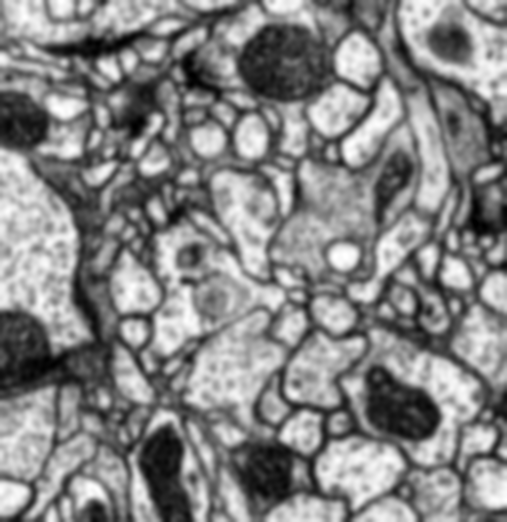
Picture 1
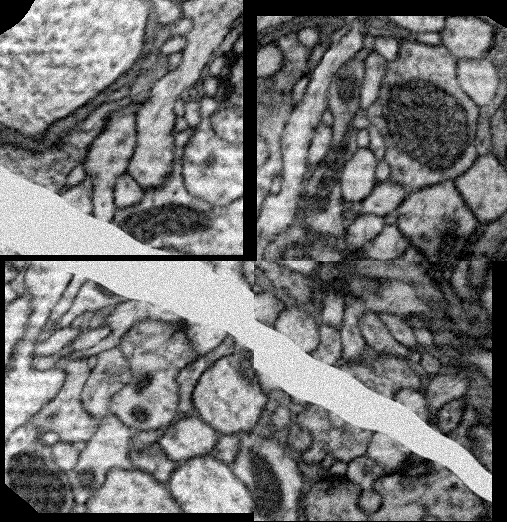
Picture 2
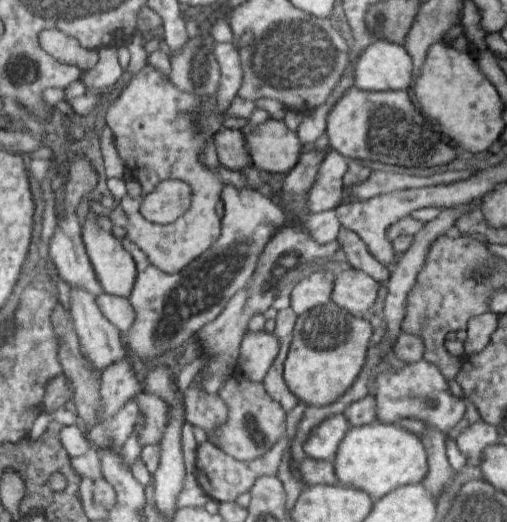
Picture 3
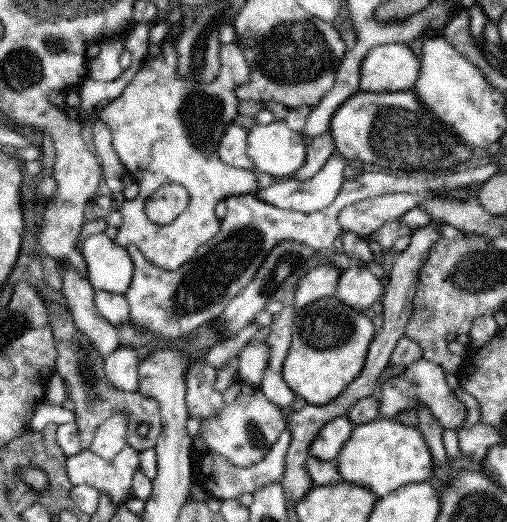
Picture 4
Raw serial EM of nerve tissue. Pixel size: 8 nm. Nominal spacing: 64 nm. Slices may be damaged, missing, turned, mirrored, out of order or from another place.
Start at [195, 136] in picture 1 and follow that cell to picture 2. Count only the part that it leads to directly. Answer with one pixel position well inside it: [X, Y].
[318, 149]

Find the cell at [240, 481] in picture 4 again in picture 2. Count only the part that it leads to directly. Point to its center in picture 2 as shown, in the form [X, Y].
[71, 424]

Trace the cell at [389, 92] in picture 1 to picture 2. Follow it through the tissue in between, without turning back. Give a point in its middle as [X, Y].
[390, 243]

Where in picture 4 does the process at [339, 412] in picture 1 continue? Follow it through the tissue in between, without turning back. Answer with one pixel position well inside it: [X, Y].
[366, 410]

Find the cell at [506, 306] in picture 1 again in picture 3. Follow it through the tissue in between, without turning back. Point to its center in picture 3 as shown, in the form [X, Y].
[499, 207]

